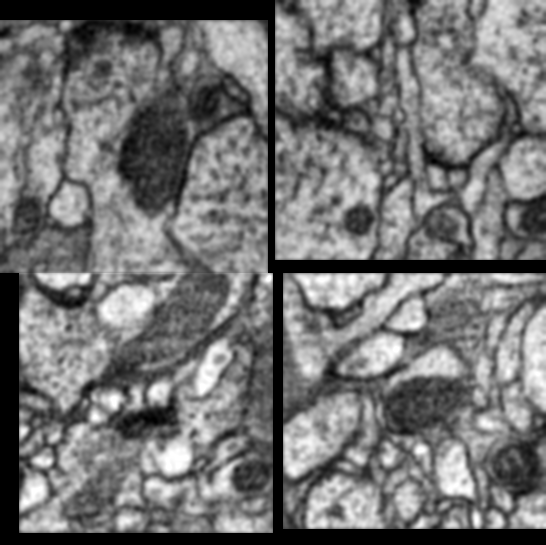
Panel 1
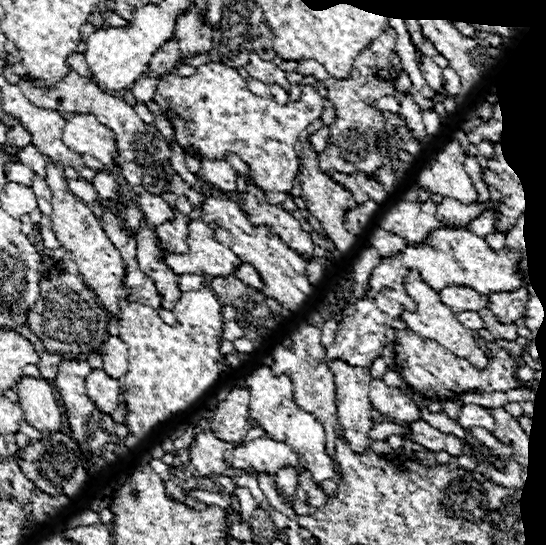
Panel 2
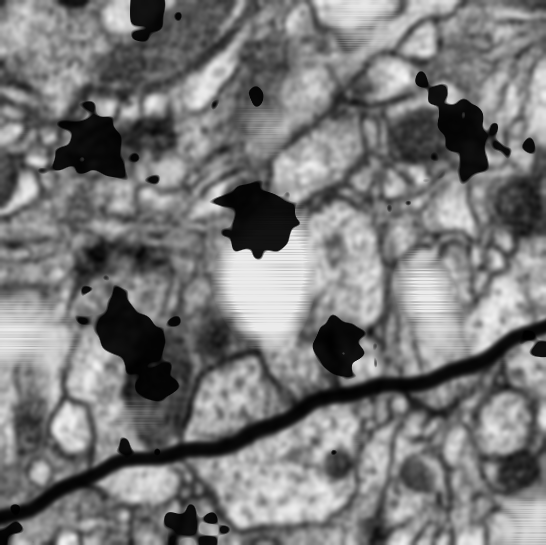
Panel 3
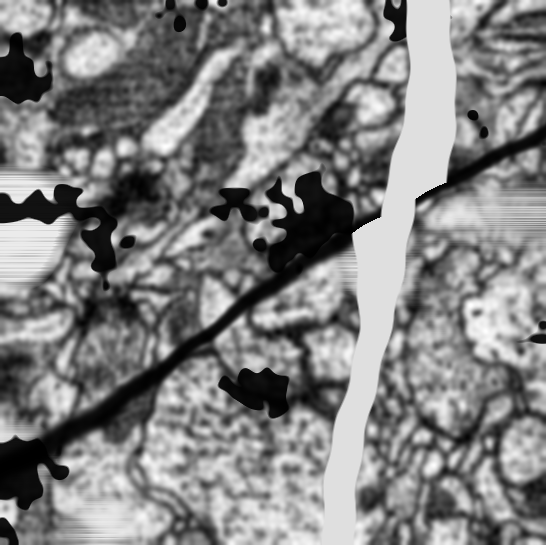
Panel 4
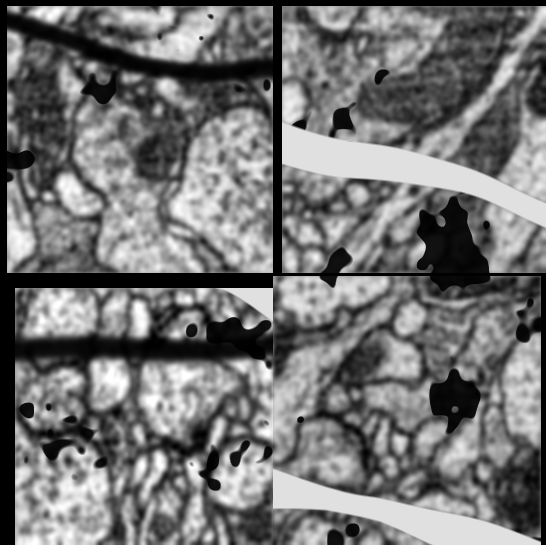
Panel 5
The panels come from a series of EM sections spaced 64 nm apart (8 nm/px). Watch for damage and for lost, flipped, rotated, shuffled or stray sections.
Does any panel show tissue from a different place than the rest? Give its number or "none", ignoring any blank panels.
2

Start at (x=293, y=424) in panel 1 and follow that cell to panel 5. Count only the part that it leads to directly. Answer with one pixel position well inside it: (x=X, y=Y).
(x=326, y=451)

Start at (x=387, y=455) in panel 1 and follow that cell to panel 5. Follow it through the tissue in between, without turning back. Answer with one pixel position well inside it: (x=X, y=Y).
(x=390, y=466)

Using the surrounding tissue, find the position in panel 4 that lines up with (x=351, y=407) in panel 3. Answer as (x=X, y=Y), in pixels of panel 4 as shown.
(x=374, y=441)

